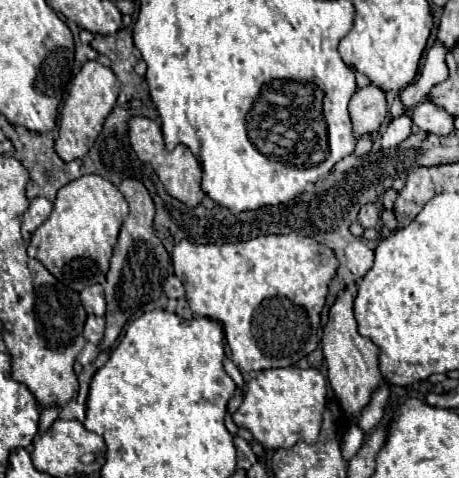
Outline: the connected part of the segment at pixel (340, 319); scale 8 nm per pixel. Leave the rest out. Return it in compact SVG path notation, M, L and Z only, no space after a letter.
M343 290L337 296L337 302L329 310L329 322L323 330L323 356L327 362L329 384L339 398L345 414L355 418L369 404L371 394L385 382L379 370L379 348L365 336L357 332L357 322L353 316L353 296L349 290Z

